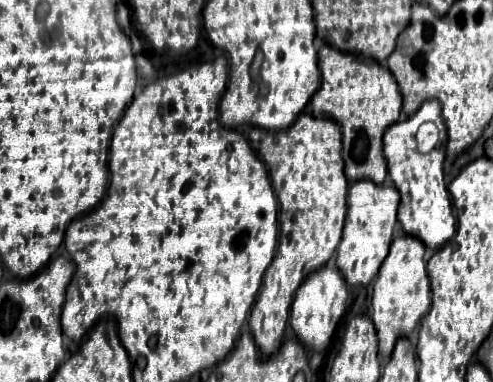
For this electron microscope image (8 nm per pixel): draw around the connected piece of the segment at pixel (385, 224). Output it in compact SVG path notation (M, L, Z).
M353 181L347 193L347 219L343 227L343 237L337 247L337 267L343 273L349 285L369 285L377 271L387 257L389 243L393 239L393 229L397 223L397 205L399 205L399 191L395 185L389 183L373 183Z

